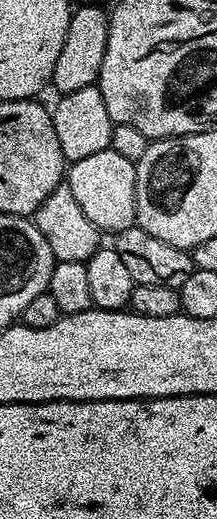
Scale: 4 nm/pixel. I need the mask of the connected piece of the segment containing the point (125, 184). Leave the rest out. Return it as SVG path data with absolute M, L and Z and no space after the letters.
M110 147L92 154L89 158L73 161L68 168L68 183L80 210L88 214L92 222L103 233L117 234L136 224L136 164L135 161L123 158Z

